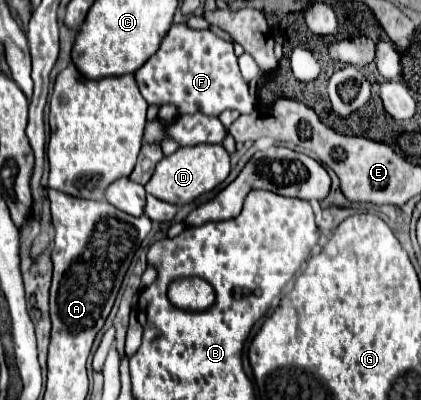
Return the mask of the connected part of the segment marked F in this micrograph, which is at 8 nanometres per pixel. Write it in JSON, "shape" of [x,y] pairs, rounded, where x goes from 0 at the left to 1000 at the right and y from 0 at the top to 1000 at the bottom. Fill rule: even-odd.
{"shape":[[[413,60],[394,95],[385,100],[385,115],[371,135],[352,145],[352,155],[323,180],[323,200],[333,215],[337,240],[352,260],[413,260],[423,265],[428,285],[461,285],[485,280],[494,290],[523,290],[532,275],[565,275],[570,285],[589,285],[608,265],[608,245],[594,240],[589,210],[575,200],[565,175],[565,145],[556,135],[551,105],[513,90],[499,75],[456,75],[442,60]]]}

